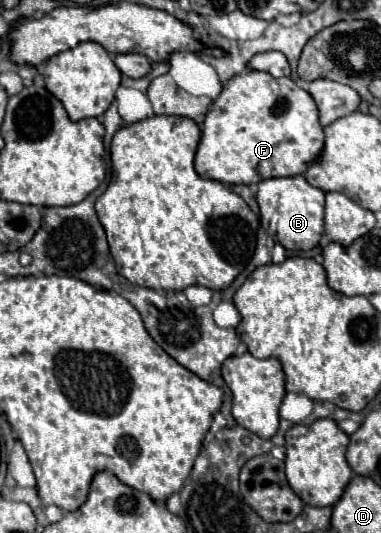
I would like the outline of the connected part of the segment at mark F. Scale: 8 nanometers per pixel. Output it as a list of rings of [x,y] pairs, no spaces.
[[[249,70],[233,76],[223,92],[213,100],[203,124],[203,136],[195,154],[195,170],[201,178],[223,184],[257,184],[261,178],[305,174],[307,166],[323,152],[323,128],[311,94],[299,88],[291,78],[273,78],[269,72]]]

